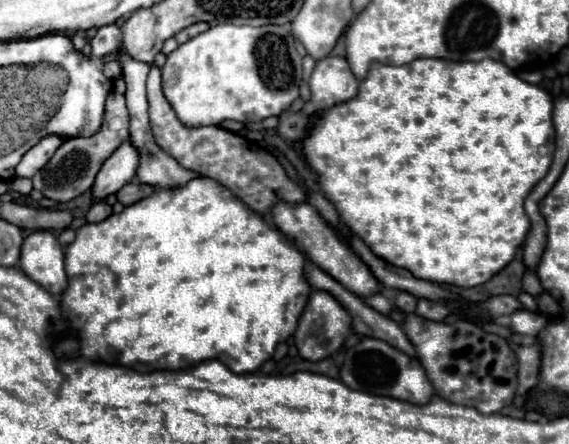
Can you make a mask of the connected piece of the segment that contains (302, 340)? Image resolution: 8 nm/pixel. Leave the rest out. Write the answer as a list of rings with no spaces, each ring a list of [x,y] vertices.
[[[313,291],[293,337],[303,359],[319,361],[333,355],[341,347],[349,331],[351,331],[351,319],[349,319],[349,313],[339,305],[339,301],[325,291]]]

